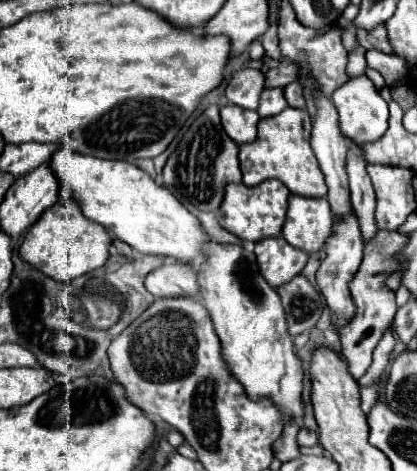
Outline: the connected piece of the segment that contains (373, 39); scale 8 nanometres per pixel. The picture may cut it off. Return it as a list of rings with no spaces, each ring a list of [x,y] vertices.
[[[384,25],[376,27],[374,31],[356,31],[356,37],[364,49],[376,49],[388,55],[392,53],[392,45],[388,43],[388,31]]]

